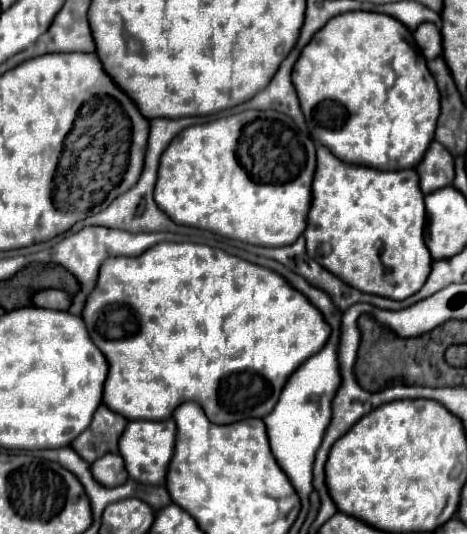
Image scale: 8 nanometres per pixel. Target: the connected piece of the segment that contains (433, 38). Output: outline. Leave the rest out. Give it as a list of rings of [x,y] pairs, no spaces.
[[[424,22],[414,30],[414,40],[418,42],[418,48],[422,50],[422,54],[432,60],[438,58],[442,54],[440,46],[442,46],[442,34],[440,28],[432,22]]]

